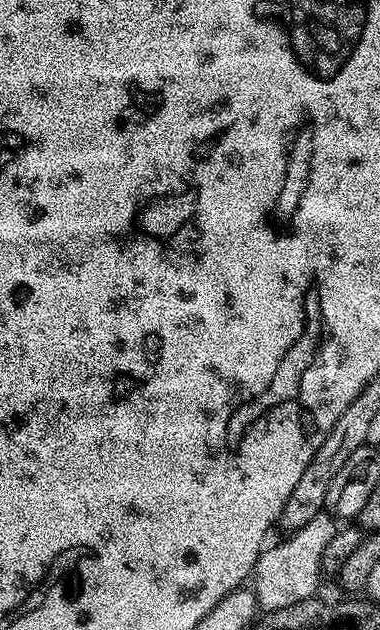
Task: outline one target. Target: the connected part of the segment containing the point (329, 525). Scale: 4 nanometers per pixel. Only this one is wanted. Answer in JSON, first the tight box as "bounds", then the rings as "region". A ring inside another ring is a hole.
{"bounds":[252,511,337,613],"region":[[[323,511],[293,532],[284,543],[269,546],[259,557],[252,574],[252,590],[256,594],[257,606],[266,613],[286,608],[312,599],[320,581],[320,571],[324,569],[326,545],[336,536],[337,520]]]}

